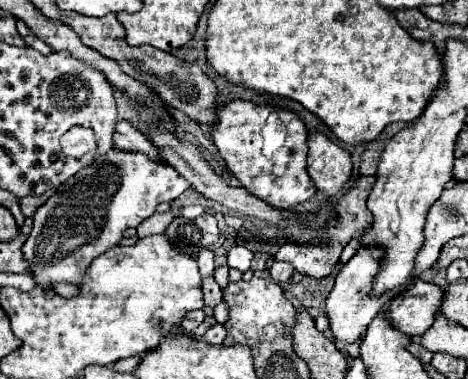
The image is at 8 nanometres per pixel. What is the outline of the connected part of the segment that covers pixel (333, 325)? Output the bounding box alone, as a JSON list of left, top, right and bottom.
[326,245,390,343]

